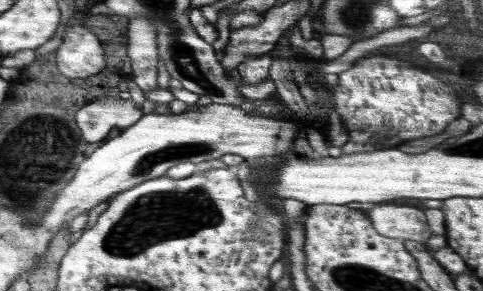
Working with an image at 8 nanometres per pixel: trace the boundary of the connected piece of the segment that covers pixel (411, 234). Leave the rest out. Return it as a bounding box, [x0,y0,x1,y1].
[364,201,434,242]

